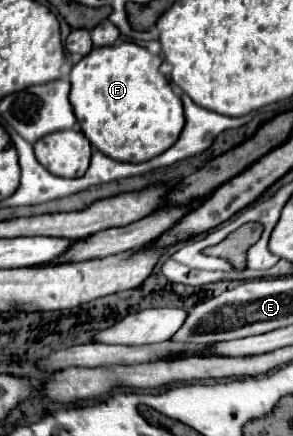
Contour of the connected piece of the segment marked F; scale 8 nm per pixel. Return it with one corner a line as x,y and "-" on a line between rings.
132,42
92,48
88,56
74,64
70,72
70,104
82,132
96,150
102,150
106,156
120,162
148,162
150,158
166,152
178,140
184,128
184,110
180,98
172,92
170,82
160,74
160,64
160,56
150,54
146,48

